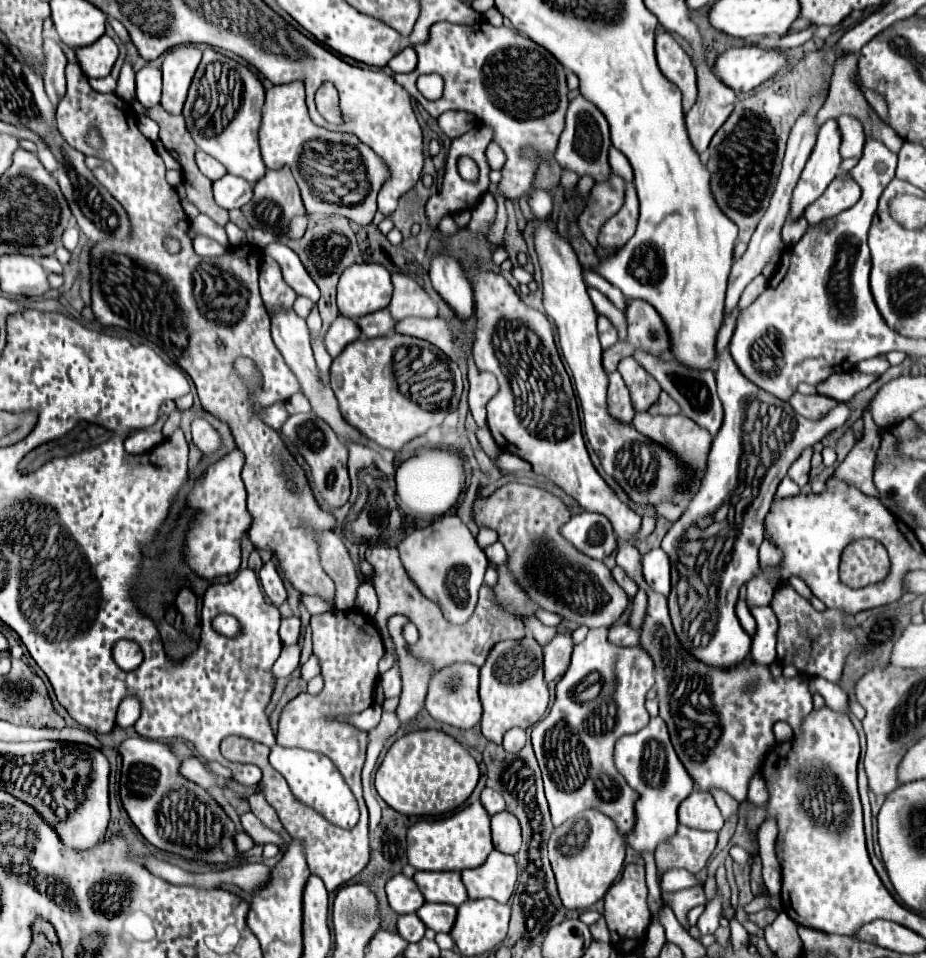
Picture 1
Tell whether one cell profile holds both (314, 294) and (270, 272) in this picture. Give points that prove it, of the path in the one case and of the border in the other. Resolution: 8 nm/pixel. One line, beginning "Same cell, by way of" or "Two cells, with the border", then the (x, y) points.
Two cells, with the border (262, 254), (269, 255), (277, 260), (286, 283), (299, 296)

